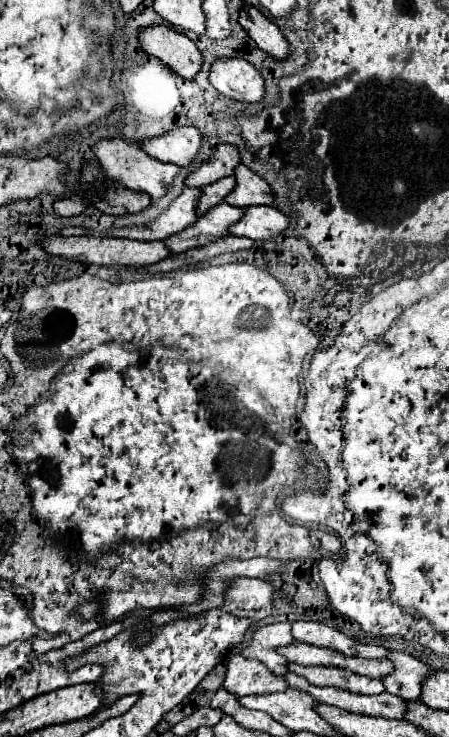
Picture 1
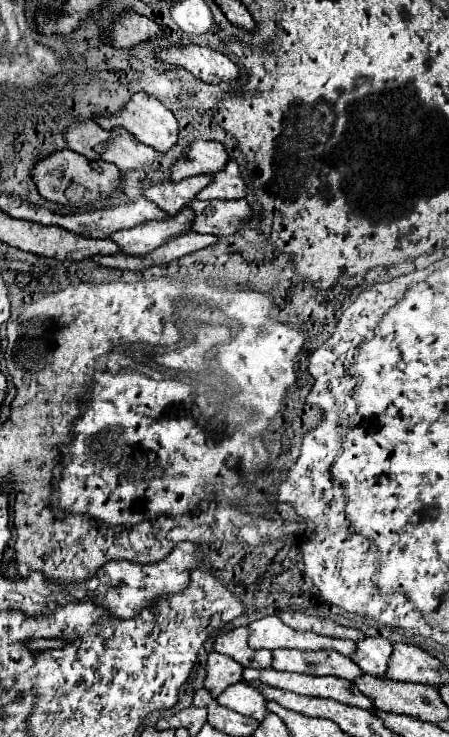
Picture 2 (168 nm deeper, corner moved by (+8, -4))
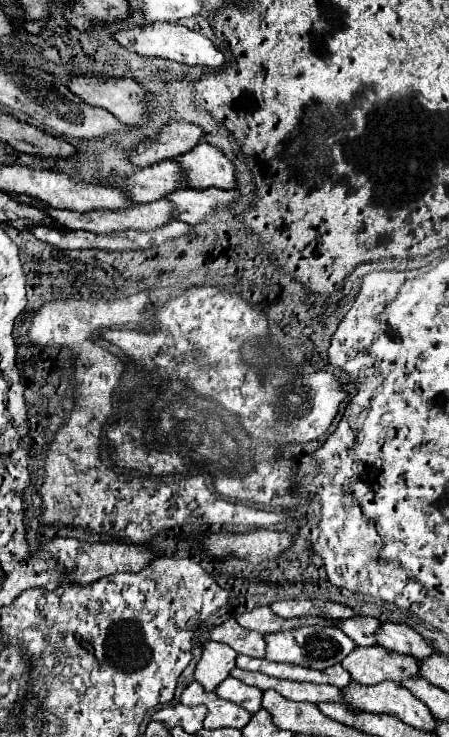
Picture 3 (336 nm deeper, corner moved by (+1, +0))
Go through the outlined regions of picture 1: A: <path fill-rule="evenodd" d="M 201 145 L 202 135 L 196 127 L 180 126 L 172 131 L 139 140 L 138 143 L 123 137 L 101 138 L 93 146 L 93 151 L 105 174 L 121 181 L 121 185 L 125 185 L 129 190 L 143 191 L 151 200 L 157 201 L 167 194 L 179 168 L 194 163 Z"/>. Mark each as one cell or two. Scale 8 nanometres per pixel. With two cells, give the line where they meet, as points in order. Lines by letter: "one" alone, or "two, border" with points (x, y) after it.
A: two, border (138, 143), (145, 152), (153, 157), (164, 162), (172, 162), (179, 167)

